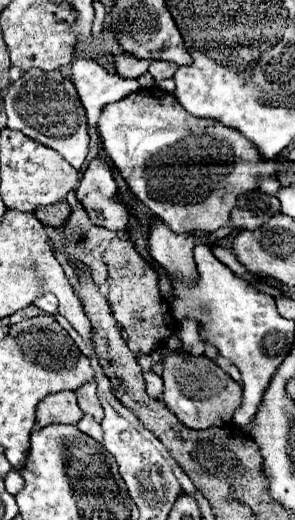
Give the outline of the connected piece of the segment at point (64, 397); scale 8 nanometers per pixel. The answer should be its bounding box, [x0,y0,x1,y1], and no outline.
[36,392,82,428]

